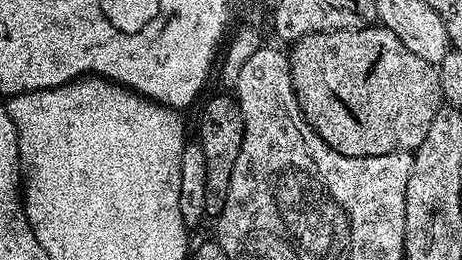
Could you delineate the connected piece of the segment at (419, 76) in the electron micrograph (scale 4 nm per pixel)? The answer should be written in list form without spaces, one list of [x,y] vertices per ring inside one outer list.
[[[363,24],[357,30],[342,30],[341,32],[321,32],[313,36],[305,36],[299,42],[290,47],[289,57],[291,59],[291,83],[295,89],[295,95],[299,101],[299,107],[303,113],[303,118],[333,148],[333,152],[341,152],[341,156],[350,158],[368,158],[369,156],[381,156],[382,154],[392,154],[394,150],[413,152],[425,140],[429,132],[429,124],[433,124],[433,116],[444,109],[443,93],[441,92],[441,80],[438,69],[432,63],[421,60],[414,52],[409,52],[393,32],[389,32],[382,24]]]

